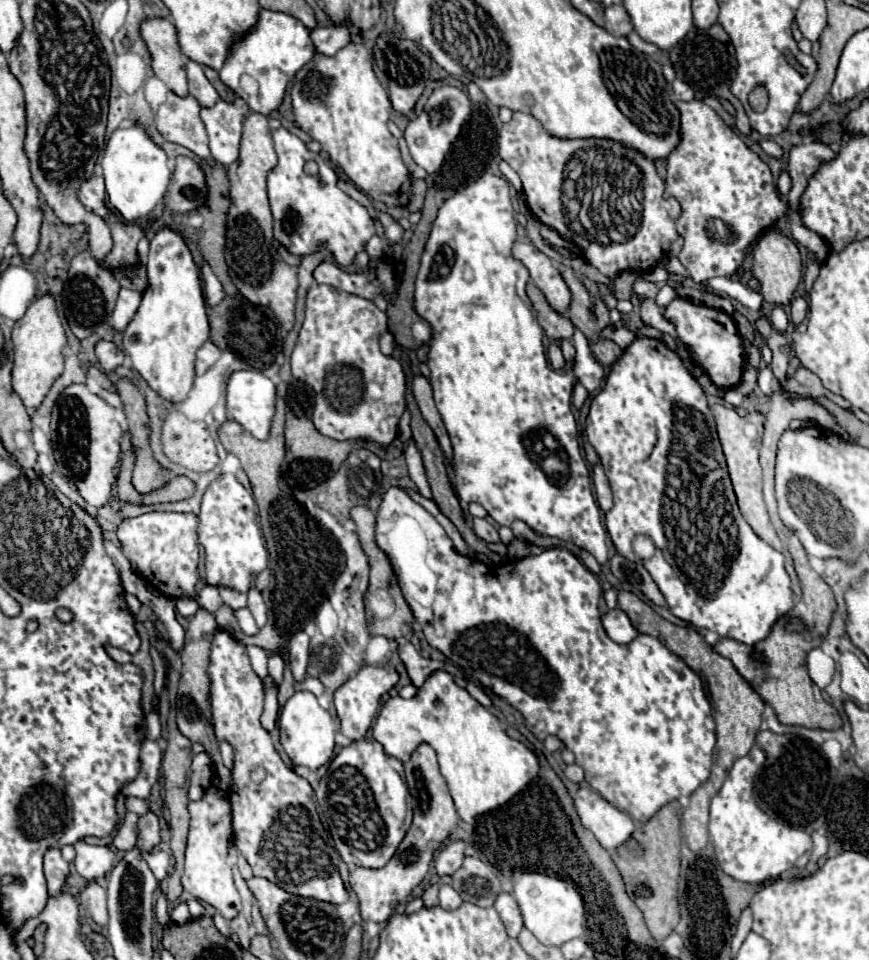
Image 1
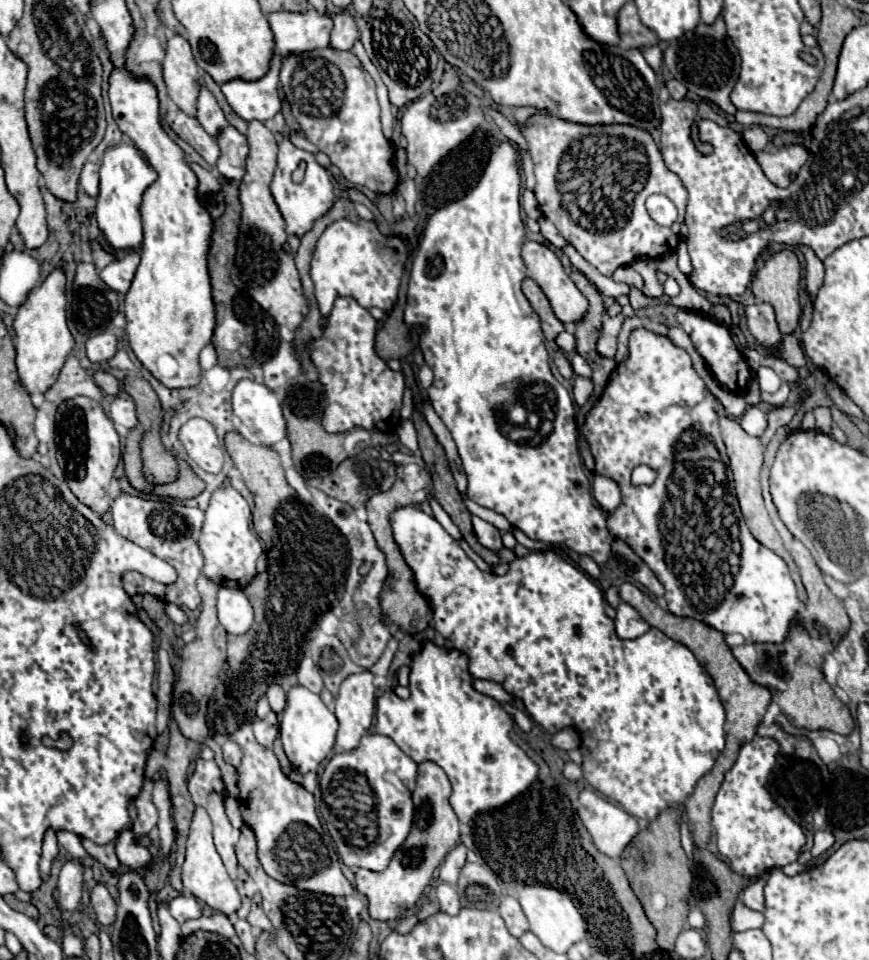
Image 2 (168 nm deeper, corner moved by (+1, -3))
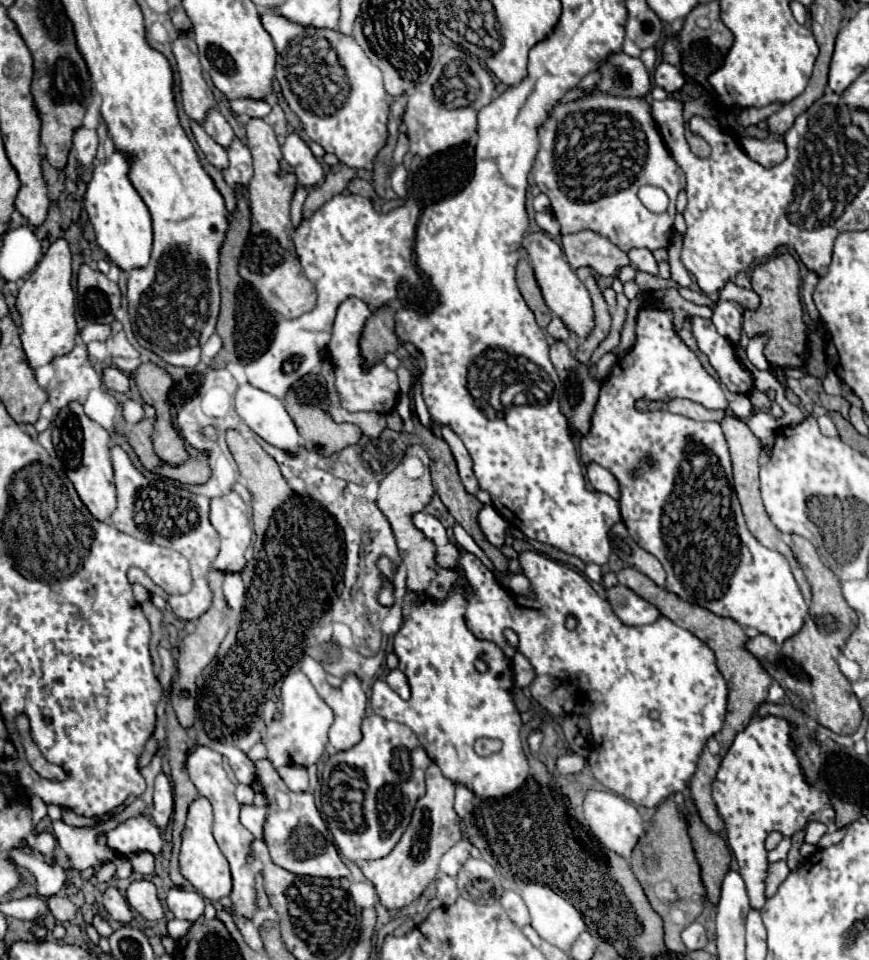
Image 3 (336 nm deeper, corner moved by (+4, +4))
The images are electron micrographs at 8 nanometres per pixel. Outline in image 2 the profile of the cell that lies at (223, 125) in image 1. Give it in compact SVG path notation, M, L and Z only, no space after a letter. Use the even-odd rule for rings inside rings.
M228 126L224 128L218 138L214 138L222 150L222 156L216 164L218 174L224 180L240 182L244 178L244 168L246 168L246 156L248 156L248 142L246 136L242 136L236 128Z

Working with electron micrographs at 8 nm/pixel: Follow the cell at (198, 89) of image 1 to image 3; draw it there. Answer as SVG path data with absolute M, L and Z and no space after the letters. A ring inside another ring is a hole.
M209 109L207 117L203 121L203 129L225 149L229 147L229 141L233 141L235 133L231 129L231 125L227 123L227 119L217 111L217 109Z

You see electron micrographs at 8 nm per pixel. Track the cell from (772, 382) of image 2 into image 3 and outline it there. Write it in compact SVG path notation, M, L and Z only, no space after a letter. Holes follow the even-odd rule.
M753 337L753 339L749 341L747 349L745 349L749 361L751 361L759 371L767 371L767 369L769 369L769 363L767 363L767 359L765 359L765 355L763 355L763 343L765 343L763 337Z

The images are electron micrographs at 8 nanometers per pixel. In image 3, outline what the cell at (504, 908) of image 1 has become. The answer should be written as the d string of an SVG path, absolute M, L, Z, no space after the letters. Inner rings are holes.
M505 891L503 897L501 897L501 905L503 905L505 913L509 915L509 919L511 919L517 927L529 925L529 911L527 911L523 899L521 899L515 891Z

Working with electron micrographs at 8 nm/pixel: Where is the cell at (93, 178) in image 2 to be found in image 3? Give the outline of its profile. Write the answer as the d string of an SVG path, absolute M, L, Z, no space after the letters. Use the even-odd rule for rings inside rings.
M85 127L77 129L73 137L73 147L75 147L75 157L83 167L91 167L93 159L97 155L97 133L89 131Z

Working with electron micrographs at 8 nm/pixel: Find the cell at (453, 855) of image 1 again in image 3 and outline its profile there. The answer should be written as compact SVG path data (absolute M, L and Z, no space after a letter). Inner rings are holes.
M465 839L457 841L457 843L455 843L455 845L441 857L441 865L439 865L439 869L441 869L443 873L455 877L457 871L461 869L461 865L467 861L467 857L469 857L469 849L471 849L471 843L469 843L469 841L465 841Z

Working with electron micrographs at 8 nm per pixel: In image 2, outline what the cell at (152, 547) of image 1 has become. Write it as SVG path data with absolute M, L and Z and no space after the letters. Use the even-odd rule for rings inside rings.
M126 492L116 494L110 512L112 512L112 524L114 524L118 534L122 534L124 538L132 540L134 544L150 550L152 554L166 560L168 564L172 564L178 570L178 580L170 586L154 582L150 578L144 578L138 572L126 572L122 576L124 590L130 596L152 594L152 596L156 596L164 602L172 602L172 604L176 604L184 610L196 610L202 604L200 594L196 590L196 578L202 574L202 566L204 566L204 558L202 558L200 548L198 548L198 536L200 536L200 530L202 530L204 512L200 508L182 506L174 498L148 500L148 498L132 496L132 494L126 494Z

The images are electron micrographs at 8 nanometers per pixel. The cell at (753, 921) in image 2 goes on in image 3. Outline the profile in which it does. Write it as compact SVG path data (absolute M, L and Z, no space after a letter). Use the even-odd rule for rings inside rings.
M753 717L751 723L737 733L733 745L729 747L727 755L721 761L721 767L717 771L717 777L713 781L713 801L717 805L719 817L725 823L725 831L727 831L727 845L731 847L737 863L739 863L739 873L745 881L747 887L747 895L749 895L749 905L751 909L761 909L765 903L765 873L767 873L767 849L765 849L765 839L771 831L779 831L785 837L791 837L795 831L803 829L807 823L811 821L821 821L825 825L833 825L835 813L829 805L829 799L823 791L819 791L817 787L809 785L801 773L799 761L793 753L793 749L789 747L789 733L791 733L791 725L781 719L781 717Z

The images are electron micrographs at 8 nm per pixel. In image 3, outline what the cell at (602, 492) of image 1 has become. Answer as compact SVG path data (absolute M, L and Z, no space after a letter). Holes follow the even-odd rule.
M591 463L587 467L587 477L589 477L589 483L593 485L595 491L601 491L613 499L619 499L619 483L607 469L603 469L597 463Z

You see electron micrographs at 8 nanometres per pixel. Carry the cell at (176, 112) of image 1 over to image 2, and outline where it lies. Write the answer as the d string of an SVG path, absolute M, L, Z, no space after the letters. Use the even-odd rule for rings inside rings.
M170 110L166 114L166 122L172 126L172 130L186 140L210 166L214 166L220 158L220 148L218 144L206 134L206 130L200 126L200 122L192 116L186 116L184 112L174 112Z

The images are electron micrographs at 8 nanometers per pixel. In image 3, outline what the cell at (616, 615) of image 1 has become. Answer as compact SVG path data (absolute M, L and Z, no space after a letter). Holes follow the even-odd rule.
M615 585L607 591L607 599L615 611L615 615L625 623L625 625L647 625L653 623L659 617L659 611L649 605L645 599L637 597L631 589L625 589L623 585Z

